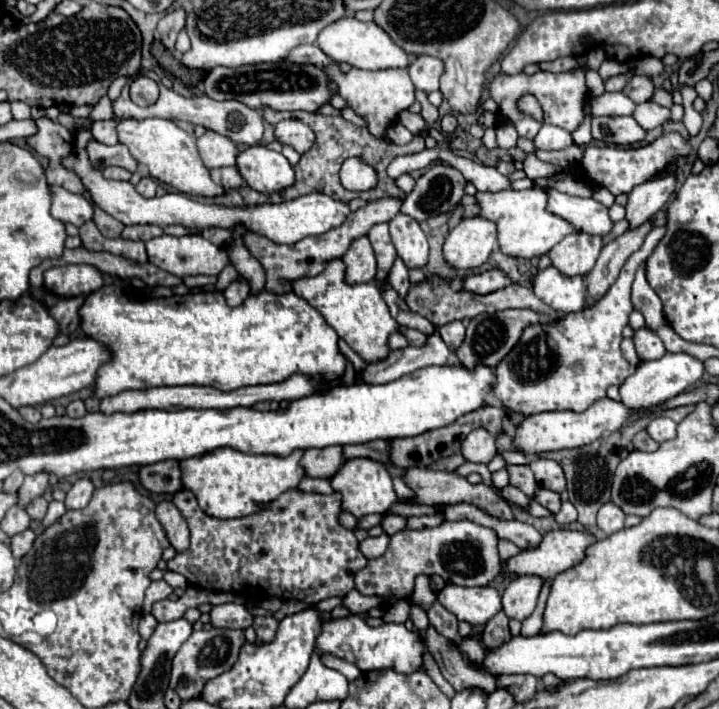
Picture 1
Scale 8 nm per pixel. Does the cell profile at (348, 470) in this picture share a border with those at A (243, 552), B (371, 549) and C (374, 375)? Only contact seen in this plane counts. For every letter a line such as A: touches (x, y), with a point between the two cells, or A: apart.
A: touches (341, 499)
B: apart
C: apart

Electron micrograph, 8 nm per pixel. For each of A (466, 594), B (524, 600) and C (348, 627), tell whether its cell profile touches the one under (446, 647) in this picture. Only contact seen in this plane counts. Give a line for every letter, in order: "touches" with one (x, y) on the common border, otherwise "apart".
A: apart
B: apart
C: touches (423, 642)

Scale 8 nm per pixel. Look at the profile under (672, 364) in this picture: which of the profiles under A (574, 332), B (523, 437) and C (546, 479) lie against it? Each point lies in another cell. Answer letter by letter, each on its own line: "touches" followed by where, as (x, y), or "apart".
A: touches (629, 376)
B: touches (630, 407)
C: apart

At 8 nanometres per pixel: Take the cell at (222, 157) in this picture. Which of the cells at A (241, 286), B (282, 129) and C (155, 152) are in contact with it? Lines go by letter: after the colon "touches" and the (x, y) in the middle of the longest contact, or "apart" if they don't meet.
A: apart
B: apart
C: touches (200, 155)

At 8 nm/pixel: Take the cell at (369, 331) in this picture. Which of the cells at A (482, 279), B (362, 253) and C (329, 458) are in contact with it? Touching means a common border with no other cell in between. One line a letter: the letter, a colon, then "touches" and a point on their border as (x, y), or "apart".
A: apart
B: touches (348, 281)
C: apart

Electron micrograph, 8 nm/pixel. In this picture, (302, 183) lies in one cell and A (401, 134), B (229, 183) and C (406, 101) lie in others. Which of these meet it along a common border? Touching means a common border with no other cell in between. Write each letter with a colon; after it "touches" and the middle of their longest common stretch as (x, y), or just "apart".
A: touches (398, 143)
B: apart
C: touches (373, 134)

